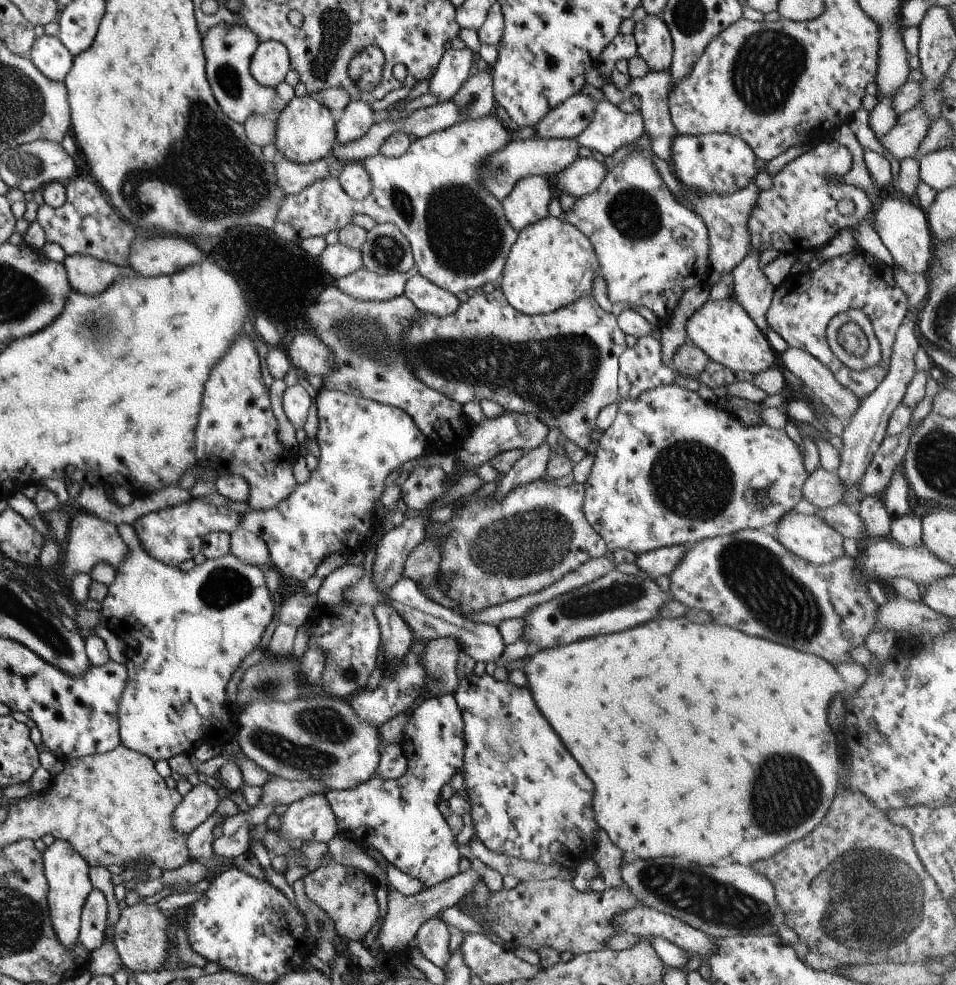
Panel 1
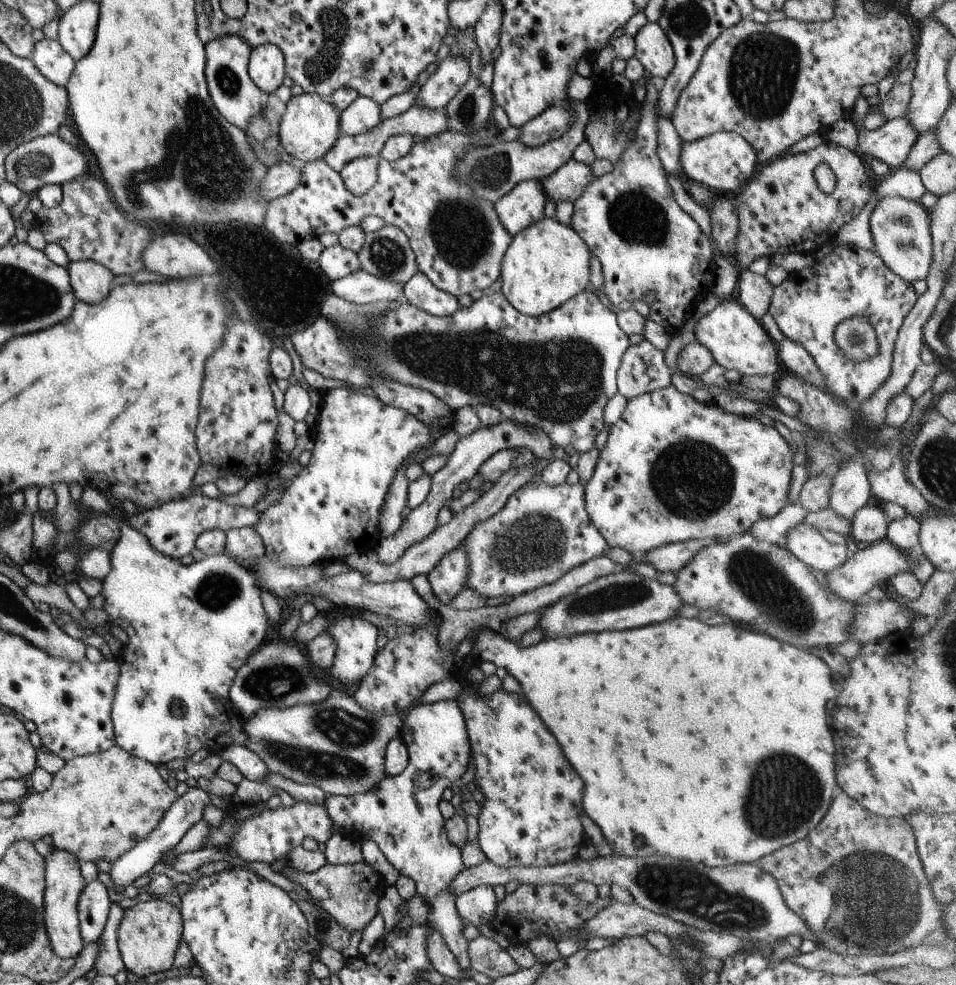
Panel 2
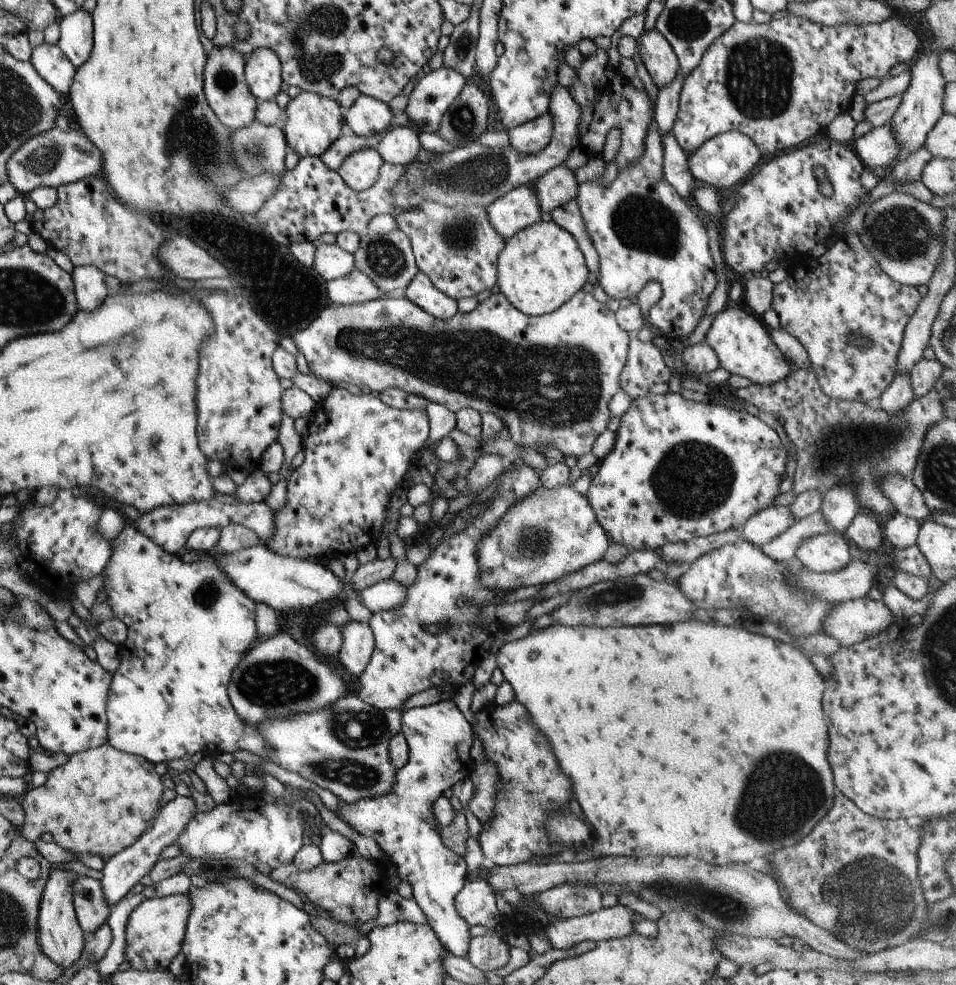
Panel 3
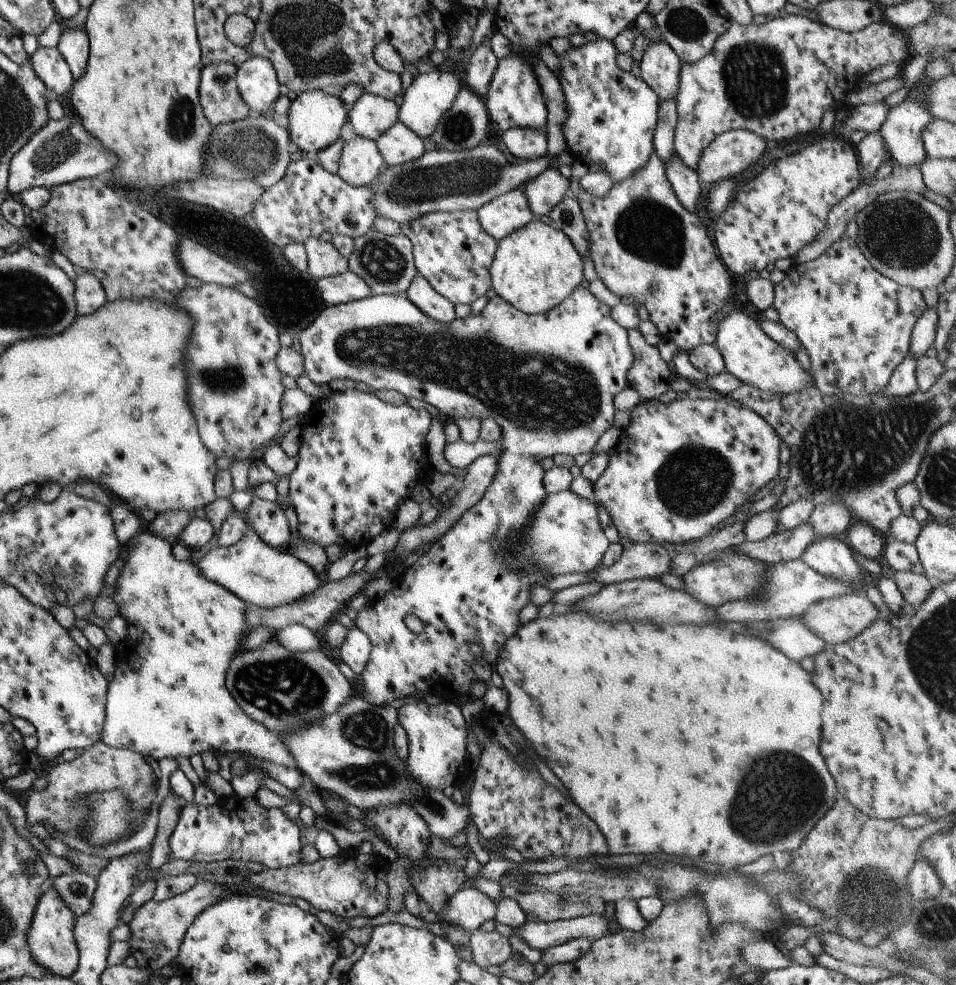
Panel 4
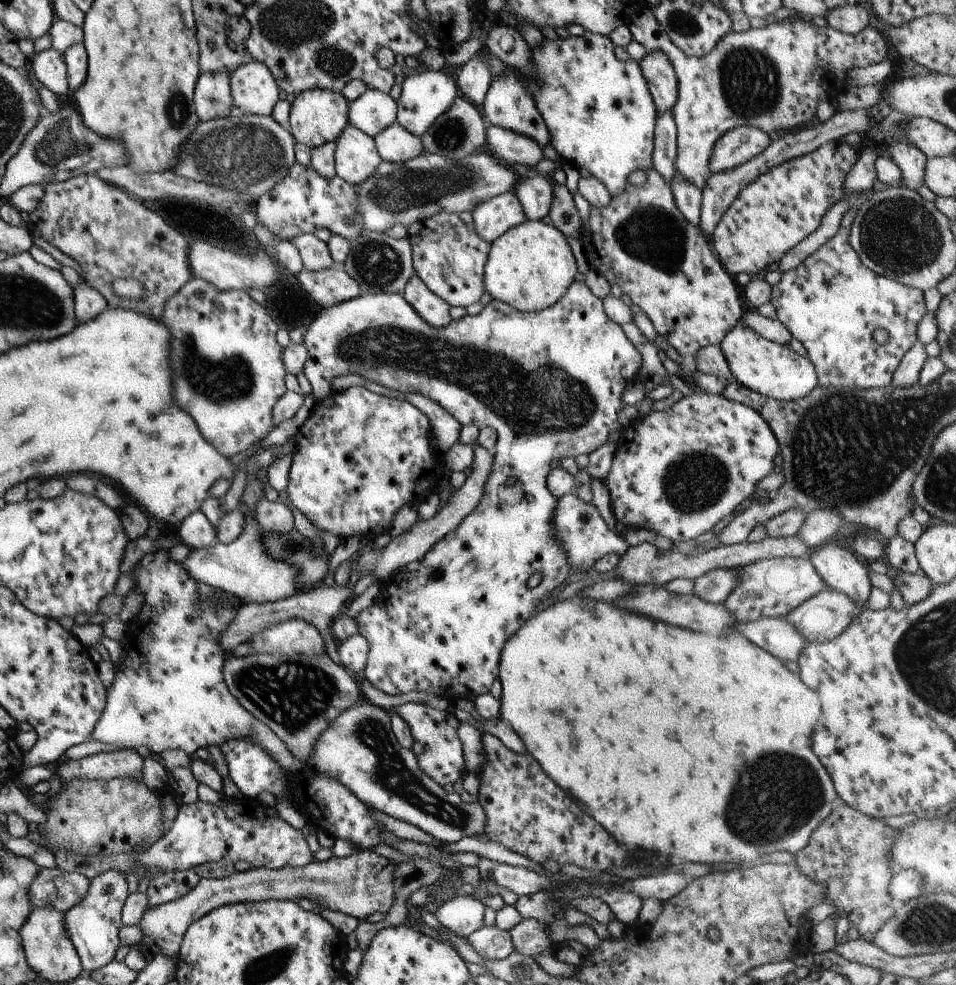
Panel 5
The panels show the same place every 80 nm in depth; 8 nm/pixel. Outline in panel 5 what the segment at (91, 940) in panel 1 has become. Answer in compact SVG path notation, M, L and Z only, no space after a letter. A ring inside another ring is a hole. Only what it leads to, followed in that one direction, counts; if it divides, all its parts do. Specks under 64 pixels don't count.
M40 868L40 873L33 879L28 890L32 910L49 905L65 912L79 904L86 895L89 883L87 877L77 872Z

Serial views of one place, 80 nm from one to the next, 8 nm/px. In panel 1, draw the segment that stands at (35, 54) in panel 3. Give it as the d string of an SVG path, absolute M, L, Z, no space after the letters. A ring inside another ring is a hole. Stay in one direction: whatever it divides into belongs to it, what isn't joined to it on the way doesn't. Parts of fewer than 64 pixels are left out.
M45 34L34 40L27 58L42 76L55 82L64 82L73 62L58 38Z

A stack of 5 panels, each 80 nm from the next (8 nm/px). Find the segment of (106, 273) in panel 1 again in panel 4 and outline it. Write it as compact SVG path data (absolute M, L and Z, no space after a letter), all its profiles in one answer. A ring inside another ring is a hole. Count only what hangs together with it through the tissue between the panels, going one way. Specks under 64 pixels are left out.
M88 271L77 275L74 280L74 305L77 315L95 312L106 301L106 296L98 280Z

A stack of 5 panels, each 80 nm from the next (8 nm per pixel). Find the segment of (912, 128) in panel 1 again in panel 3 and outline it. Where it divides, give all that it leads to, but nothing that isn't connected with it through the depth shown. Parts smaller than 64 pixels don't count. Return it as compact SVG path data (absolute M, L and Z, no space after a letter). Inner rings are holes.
M891 123L873 127L869 132L863 133L853 140L852 147L863 166L869 169L874 167L890 169L897 160L900 160L898 156L900 148Z

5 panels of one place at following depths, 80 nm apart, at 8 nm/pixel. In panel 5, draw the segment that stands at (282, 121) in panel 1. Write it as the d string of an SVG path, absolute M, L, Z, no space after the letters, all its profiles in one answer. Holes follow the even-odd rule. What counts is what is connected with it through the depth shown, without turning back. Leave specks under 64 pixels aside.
M309 89L294 96L288 110L290 135L296 147L307 150L335 141L348 125L348 103L341 94L325 89Z

